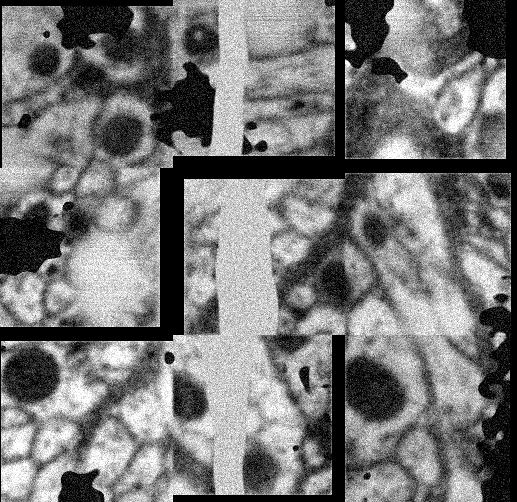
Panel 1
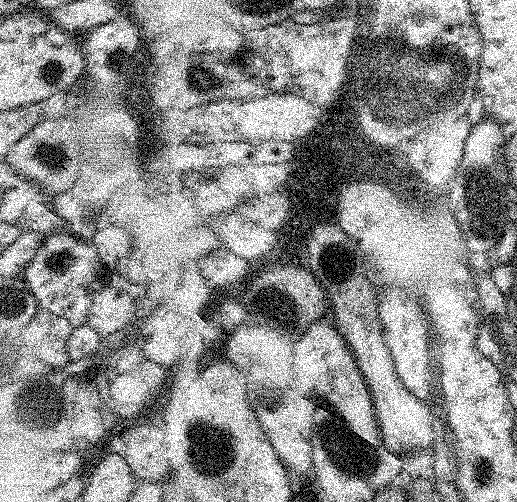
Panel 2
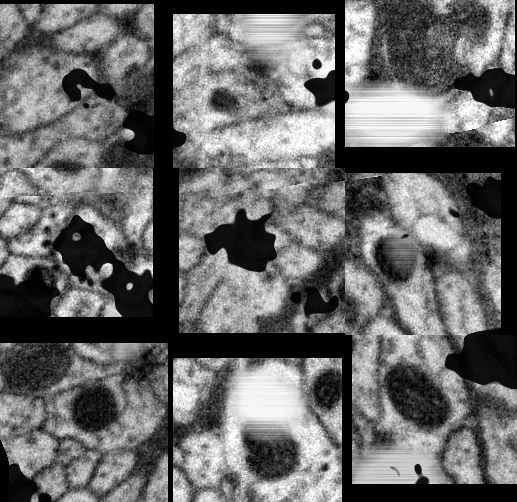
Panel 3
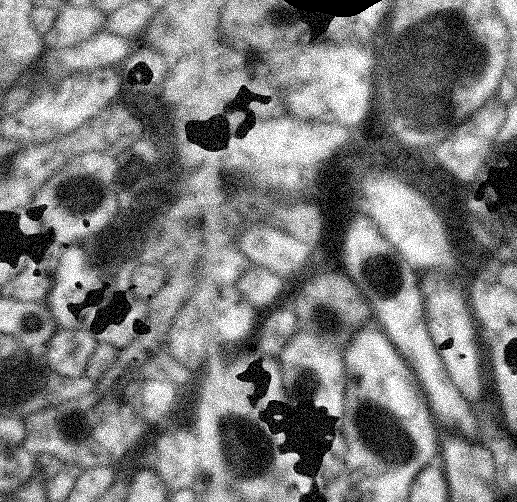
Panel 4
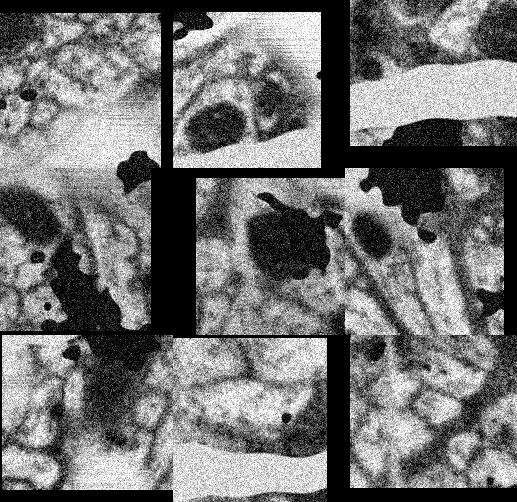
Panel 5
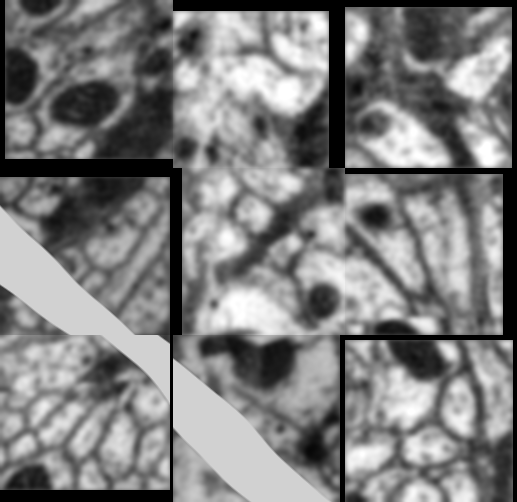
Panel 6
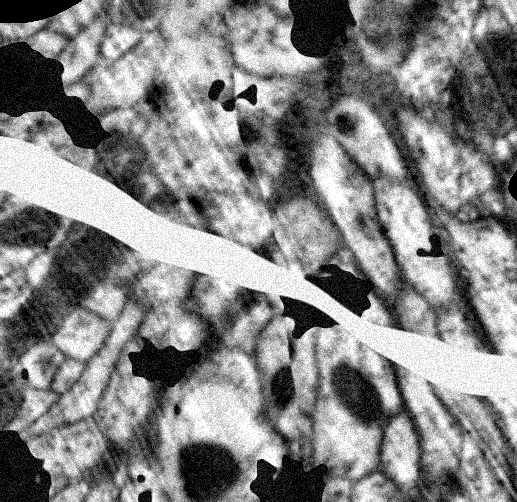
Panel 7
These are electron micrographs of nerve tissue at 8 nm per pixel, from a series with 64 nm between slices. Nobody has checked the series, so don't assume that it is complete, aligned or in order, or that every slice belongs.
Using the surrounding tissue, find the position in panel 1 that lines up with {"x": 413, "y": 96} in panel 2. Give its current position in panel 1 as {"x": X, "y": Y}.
{"x": 435, "y": 43}

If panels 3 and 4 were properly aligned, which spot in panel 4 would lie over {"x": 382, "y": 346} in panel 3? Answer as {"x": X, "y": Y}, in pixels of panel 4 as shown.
{"x": 347, "y": 388}

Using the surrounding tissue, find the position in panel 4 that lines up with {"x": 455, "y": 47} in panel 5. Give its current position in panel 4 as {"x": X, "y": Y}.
{"x": 461, "y": 166}

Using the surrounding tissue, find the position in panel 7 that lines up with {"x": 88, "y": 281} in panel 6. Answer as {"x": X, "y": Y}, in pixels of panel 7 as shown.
{"x": 64, "y": 372}

